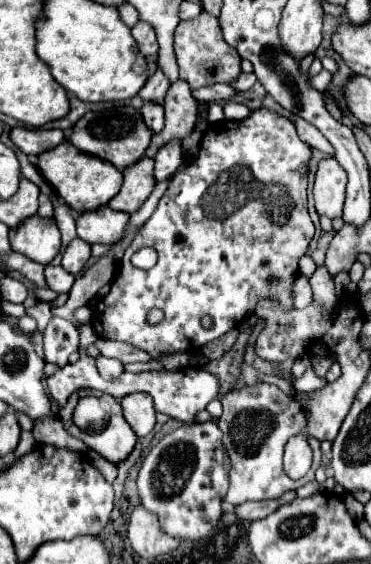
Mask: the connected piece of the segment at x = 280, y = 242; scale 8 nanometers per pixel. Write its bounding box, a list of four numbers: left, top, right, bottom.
[92,107,314,359]

